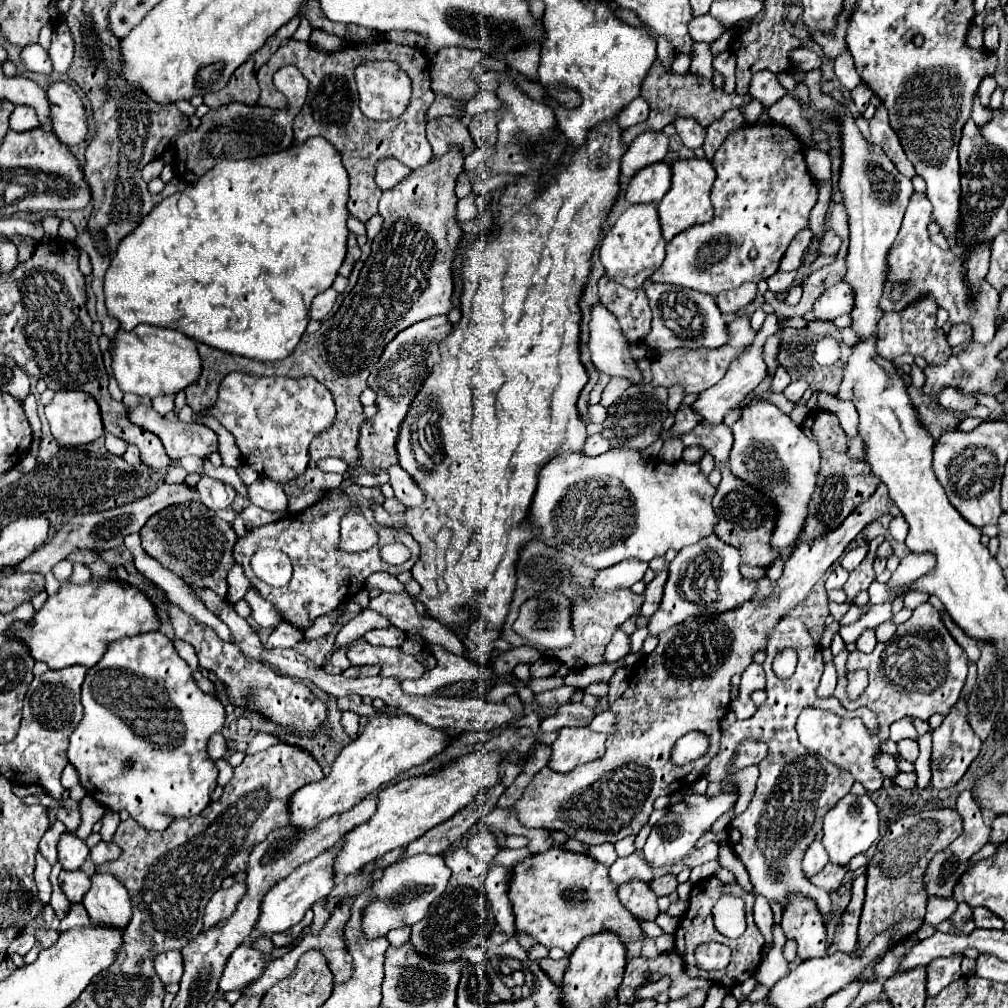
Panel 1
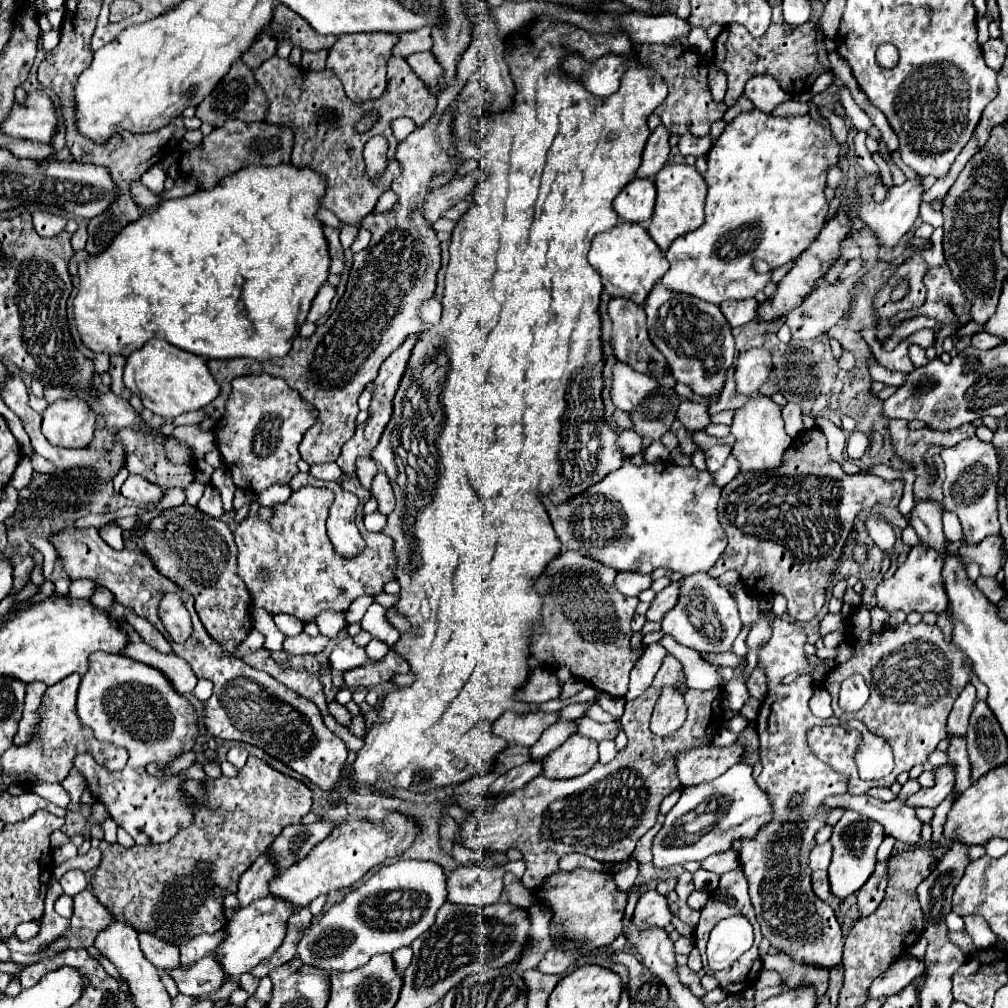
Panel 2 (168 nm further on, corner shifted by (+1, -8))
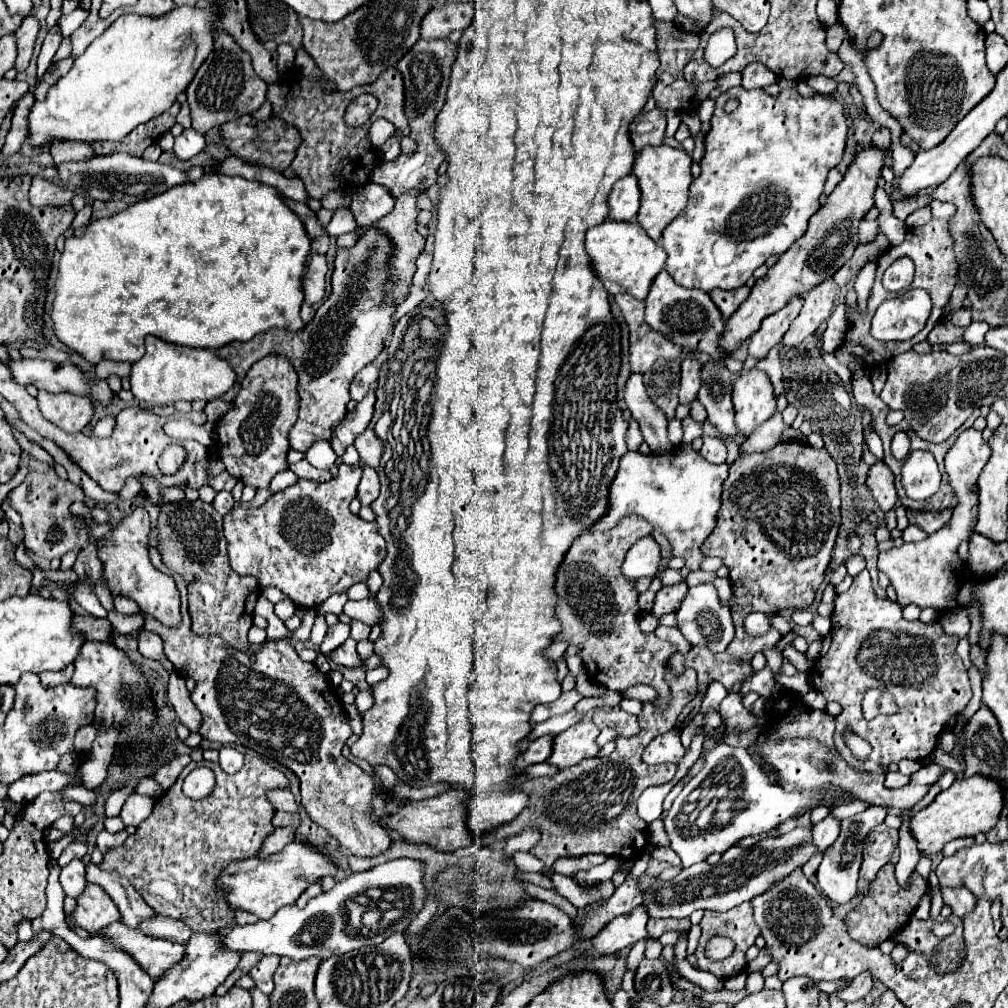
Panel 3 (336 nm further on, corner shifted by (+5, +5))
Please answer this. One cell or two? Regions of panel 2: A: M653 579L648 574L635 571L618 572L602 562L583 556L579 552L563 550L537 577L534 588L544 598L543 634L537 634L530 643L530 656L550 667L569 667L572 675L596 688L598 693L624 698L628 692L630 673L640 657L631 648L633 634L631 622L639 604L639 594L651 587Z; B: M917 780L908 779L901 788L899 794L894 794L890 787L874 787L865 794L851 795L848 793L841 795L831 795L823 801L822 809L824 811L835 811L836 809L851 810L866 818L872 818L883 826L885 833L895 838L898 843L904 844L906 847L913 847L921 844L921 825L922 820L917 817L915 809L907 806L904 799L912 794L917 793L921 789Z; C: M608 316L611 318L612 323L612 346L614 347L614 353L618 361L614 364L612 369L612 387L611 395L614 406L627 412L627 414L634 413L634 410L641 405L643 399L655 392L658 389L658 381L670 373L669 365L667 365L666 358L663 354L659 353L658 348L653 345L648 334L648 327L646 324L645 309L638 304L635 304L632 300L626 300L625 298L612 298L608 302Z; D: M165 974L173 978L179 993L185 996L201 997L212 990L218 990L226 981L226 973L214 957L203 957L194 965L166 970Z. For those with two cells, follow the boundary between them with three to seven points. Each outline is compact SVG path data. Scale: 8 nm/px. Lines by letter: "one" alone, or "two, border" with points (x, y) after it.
A: two, border (618, 572), (614, 578), (614, 586), (625, 595), (637, 597)
B: two, border (865, 793), (881, 800), (896, 798), (898, 794)
C: two, border (618, 361), (623, 361), (635, 370), (647, 373), (657, 381)
D: one

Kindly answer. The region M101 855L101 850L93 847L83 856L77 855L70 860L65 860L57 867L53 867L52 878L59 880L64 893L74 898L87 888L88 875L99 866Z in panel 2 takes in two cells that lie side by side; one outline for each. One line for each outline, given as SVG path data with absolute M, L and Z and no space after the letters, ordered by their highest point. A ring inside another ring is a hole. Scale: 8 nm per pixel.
M93 847L83 856L77 855L74 858L70 858L70 860L65 860L65 862L57 867L53 867L52 878L60 880L65 872L73 869L79 869L89 875L99 866L101 855L101 850Z
M73 869L65 872L59 883L63 887L64 893L74 898L74 896L87 888L89 876L79 869Z

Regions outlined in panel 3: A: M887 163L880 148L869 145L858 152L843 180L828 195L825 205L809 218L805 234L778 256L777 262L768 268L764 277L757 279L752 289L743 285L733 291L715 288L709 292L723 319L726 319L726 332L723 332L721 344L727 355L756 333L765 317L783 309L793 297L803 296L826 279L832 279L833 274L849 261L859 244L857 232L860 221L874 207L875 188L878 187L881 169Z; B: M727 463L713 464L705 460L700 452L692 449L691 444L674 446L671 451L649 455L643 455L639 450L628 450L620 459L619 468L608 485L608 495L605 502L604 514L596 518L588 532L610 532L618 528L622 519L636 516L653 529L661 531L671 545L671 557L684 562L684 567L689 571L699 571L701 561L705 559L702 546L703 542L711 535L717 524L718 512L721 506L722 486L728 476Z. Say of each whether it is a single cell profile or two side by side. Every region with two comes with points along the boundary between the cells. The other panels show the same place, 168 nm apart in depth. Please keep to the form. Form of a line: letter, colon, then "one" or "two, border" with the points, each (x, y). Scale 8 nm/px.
A: two, border (750, 289), (734, 313), (726, 320)
B: one

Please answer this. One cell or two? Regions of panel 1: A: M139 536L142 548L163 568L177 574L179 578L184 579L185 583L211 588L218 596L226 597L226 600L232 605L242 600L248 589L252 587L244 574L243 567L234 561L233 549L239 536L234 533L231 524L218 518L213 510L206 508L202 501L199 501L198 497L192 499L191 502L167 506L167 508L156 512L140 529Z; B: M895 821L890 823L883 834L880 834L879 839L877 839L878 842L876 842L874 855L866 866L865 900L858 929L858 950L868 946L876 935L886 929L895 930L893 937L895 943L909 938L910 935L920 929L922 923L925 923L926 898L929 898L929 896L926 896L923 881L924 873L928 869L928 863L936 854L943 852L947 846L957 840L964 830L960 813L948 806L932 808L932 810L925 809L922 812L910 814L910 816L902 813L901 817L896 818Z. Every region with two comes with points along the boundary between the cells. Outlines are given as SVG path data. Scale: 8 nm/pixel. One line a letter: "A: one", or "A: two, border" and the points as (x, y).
A: two, border (234, 562), (226, 575), (225, 596)
B: one

